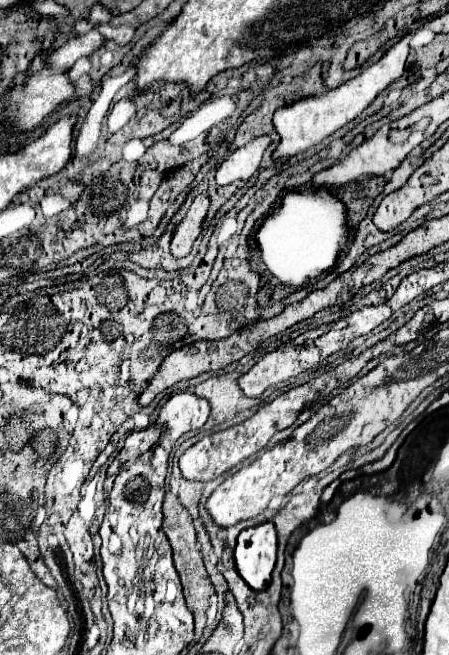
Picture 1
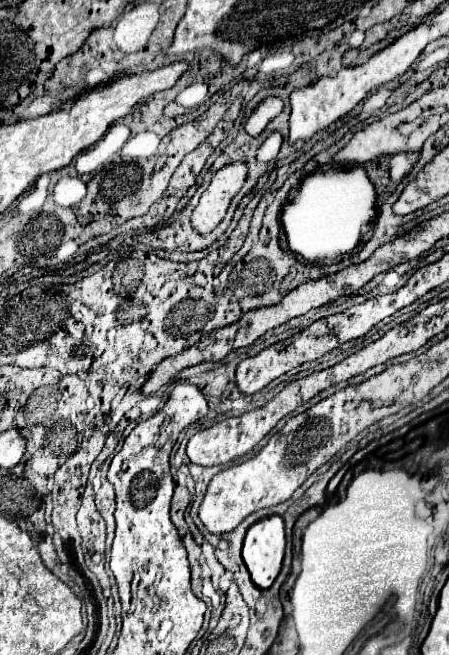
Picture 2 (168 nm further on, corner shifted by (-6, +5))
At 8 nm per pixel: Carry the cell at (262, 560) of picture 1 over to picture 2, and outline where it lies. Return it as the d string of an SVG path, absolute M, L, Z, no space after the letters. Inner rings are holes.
M268 516L248 528L242 548L244 564L258 588L270 588L282 568L284 558L284 520Z

